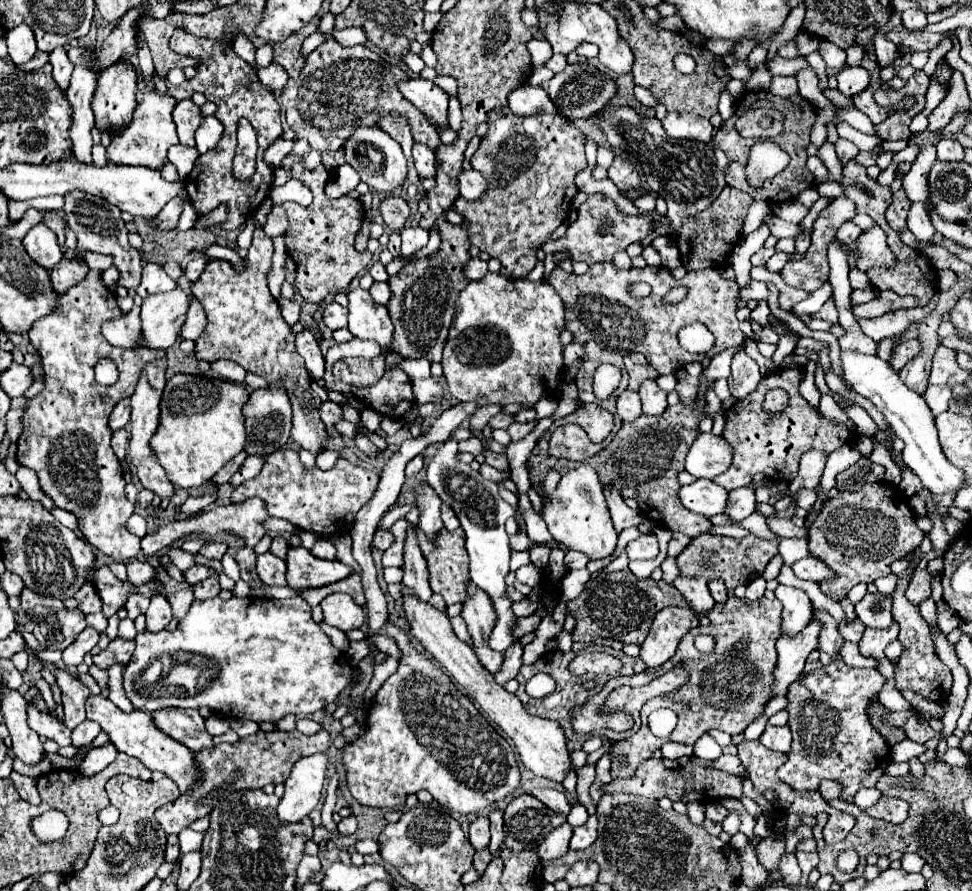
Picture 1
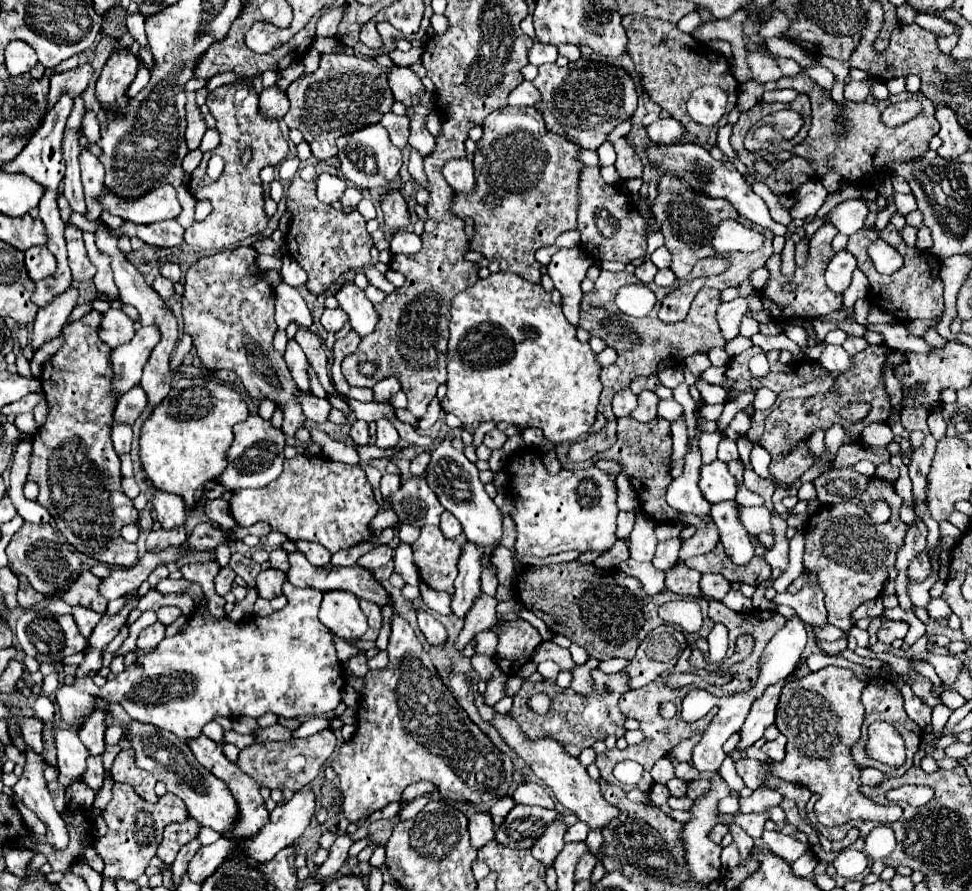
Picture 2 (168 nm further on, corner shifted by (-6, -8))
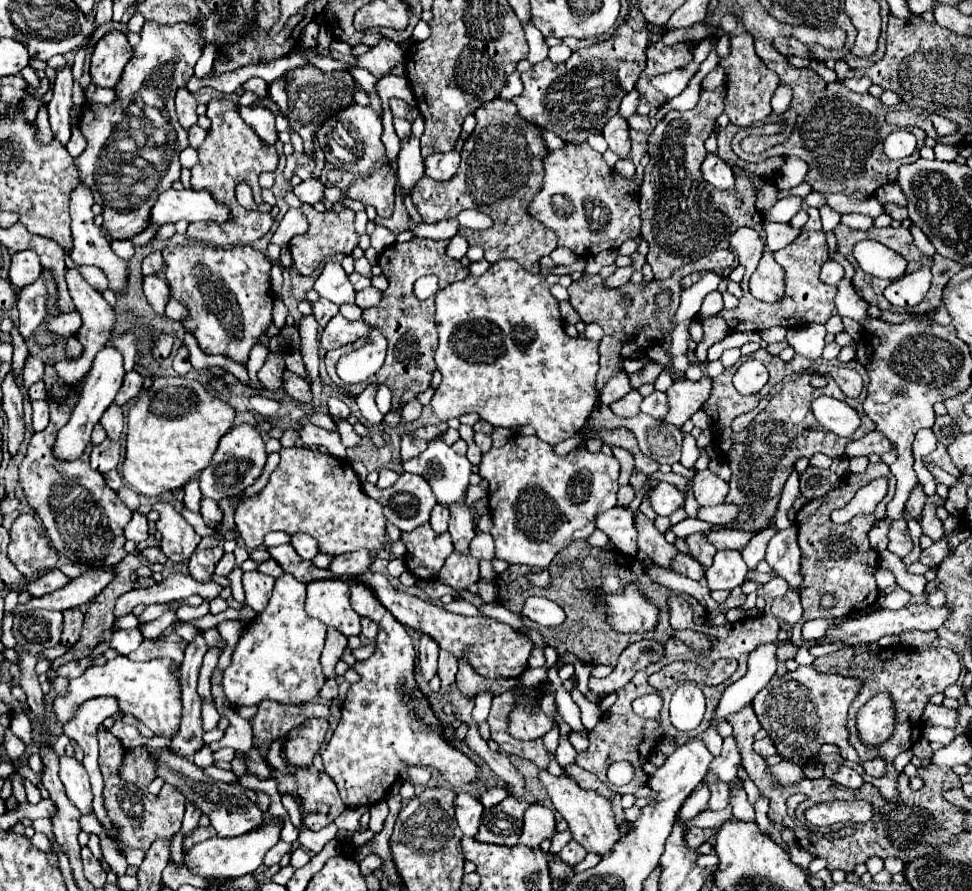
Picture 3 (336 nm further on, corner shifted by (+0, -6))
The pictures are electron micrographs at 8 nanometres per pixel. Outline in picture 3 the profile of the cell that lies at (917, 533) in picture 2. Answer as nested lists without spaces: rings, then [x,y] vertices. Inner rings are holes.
[[[916,485],[916,487],[914,487],[914,491],[910,493],[908,503],[906,503],[906,509],[910,511],[910,515],[912,515],[914,519],[922,513],[924,501],[926,501],[926,495],[924,495],[924,491],[922,491],[922,485]]]

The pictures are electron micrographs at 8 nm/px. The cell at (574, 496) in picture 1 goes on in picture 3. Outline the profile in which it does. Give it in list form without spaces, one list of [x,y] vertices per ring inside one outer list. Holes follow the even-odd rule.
[[[514,435],[510,441],[490,453],[482,455],[480,471],[488,483],[488,497],[492,497],[492,529],[494,557],[506,561],[508,565],[530,565],[546,569],[554,555],[568,547],[572,541],[588,539],[594,533],[594,519],[616,505],[620,463],[616,457],[608,457],[602,451],[590,453],[588,449],[574,449],[568,455],[556,455],[554,447],[540,441],[538,437]]]

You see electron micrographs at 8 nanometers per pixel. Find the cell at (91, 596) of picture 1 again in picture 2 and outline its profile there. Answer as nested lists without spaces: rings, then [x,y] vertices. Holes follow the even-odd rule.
[[[76,605],[76,607],[72,609],[72,617],[76,619],[78,629],[82,631],[82,635],[86,635],[86,639],[90,637],[92,629],[94,629],[94,627],[98,625],[98,621],[102,619],[102,615],[100,615],[100,613],[90,611],[88,607],[82,607],[82,605]]]

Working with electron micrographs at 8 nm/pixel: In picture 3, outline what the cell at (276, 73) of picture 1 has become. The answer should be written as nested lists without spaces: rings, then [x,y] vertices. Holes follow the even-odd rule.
[[[240,107],[240,117],[252,125],[256,135],[260,137],[262,145],[274,145],[278,139],[276,127],[274,127],[274,115],[266,107]]]

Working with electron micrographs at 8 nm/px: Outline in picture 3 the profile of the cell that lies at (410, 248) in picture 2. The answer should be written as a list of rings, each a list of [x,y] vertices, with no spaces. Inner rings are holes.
[[[376,227],[372,233],[370,233],[370,245],[376,249],[376,251],[382,251],[390,245],[396,243],[396,233],[388,231],[386,227]]]

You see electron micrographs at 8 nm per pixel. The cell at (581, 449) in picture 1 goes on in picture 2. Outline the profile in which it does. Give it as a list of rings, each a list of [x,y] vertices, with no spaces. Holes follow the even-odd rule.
[[[600,271],[600,277],[592,289],[592,303],[588,305],[588,295],[584,295],[586,299],[586,305],[582,309],[582,317],[578,321],[578,327],[588,331],[590,335],[594,337],[600,337],[606,341],[608,347],[614,347],[616,353],[618,353],[618,359],[614,365],[610,367],[604,367],[602,373],[600,373],[600,381],[604,385],[604,391],[600,395],[600,405],[598,405],[598,411],[608,419],[608,425],[598,433],[598,435],[590,435],[588,439],[576,441],[570,445],[568,449],[568,461],[574,461],[574,463],[580,463],[580,461],[588,461],[592,459],[596,453],[600,451],[606,451],[610,449],[614,443],[616,443],[616,417],[612,413],[612,397],[626,389],[630,385],[630,381],[636,377],[636,375],[658,375],[658,371],[666,369],[670,361],[678,359],[682,349],[684,349],[684,359],[694,355],[694,353],[708,353],[712,347],[724,347],[726,345],[726,339],[722,335],[722,329],[718,325],[718,319],[716,319],[716,309],[720,307],[722,299],[720,299],[720,291],[718,289],[708,289],[704,287],[702,293],[696,295],[690,311],[688,311],[688,317],[680,323],[664,323],[658,319],[658,309],[662,305],[662,299],[674,291],[672,287],[666,289],[666,287],[658,287],[654,285],[654,293],[658,297],[658,303],[654,307],[654,311],[642,319],[636,319],[636,317],[630,317],[630,315],[624,315],[614,299],[616,299],[616,293],[620,287],[624,287],[626,283],[640,283],[634,275],[626,273],[626,271],[620,271],[620,273],[610,273],[610,271]]]

